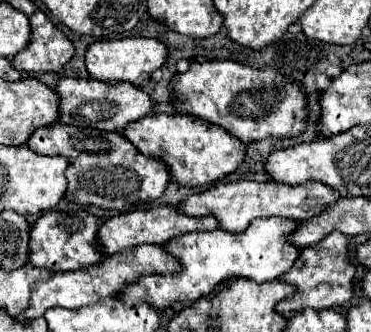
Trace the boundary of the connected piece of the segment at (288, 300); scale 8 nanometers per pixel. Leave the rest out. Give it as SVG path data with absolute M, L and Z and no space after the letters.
M331 232L329 236L325 236L323 240L319 240L313 246L307 246L301 250L299 258L293 262L293 268L289 272L285 272L285 276L281 276L279 280L285 284L293 284L297 288L295 294L285 296L275 310L281 316L299 312L303 308L313 308L313 310L323 310L323 308L331 308L331 306L341 306L345 302L351 300L353 296L353 276L355 276L355 266L349 262L349 254L347 254L347 240L345 236L341 236L341 232Z

